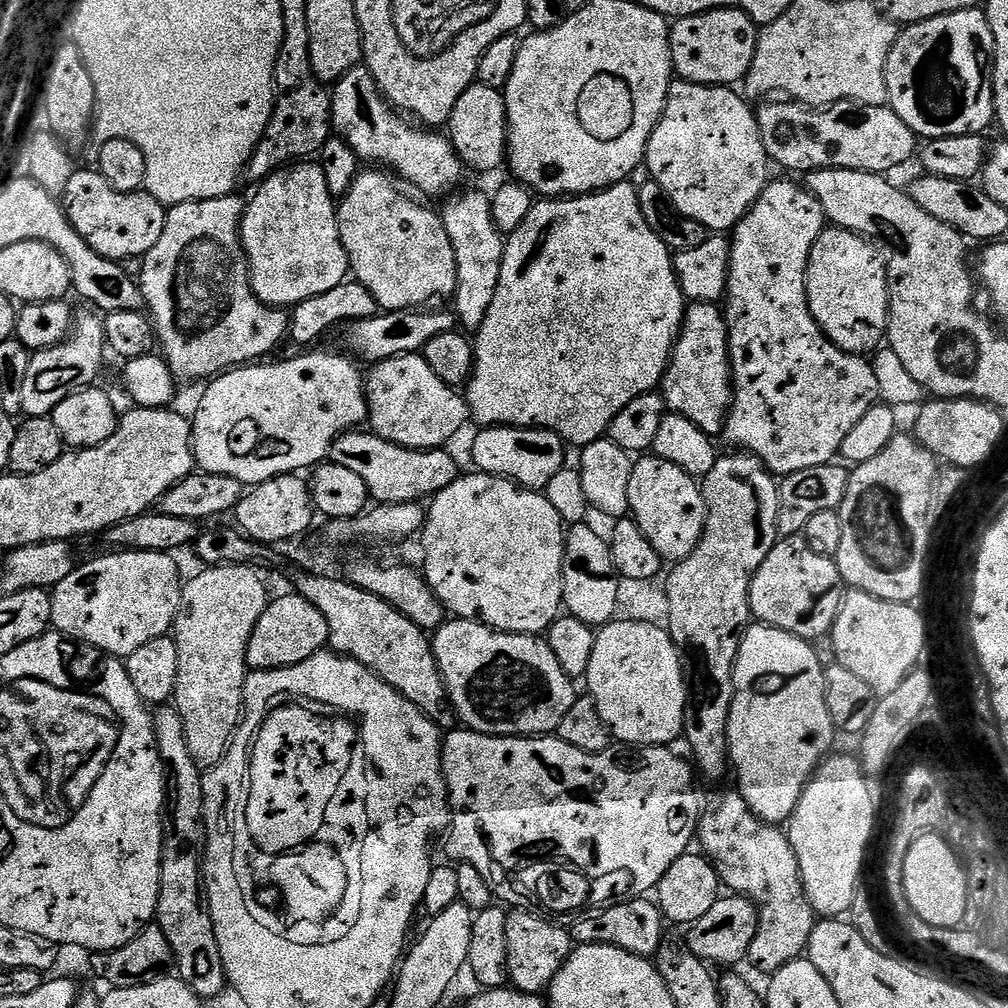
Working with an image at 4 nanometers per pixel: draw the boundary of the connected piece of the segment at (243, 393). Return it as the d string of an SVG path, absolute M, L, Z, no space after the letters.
M308 350L305 356L296 356L293 360L280 360L277 364L268 364L269 362L261 363L259 366L237 366L231 370L225 371L223 374L215 377L207 385L208 388L204 392L204 397L200 400L200 409L196 412L196 417L193 415L191 417L190 423L192 425L192 458L195 464L195 467L199 469L201 473L208 473L210 475L228 475L230 478L237 479L240 484L243 486L255 486L257 484L261 484L262 482L266 482L267 480L272 480L276 476L286 476L289 474L296 474L299 473L301 470L299 468L308 468L307 470L312 470L317 467L321 462L328 460L328 452L332 448L332 443L335 442L336 437L340 435L341 432L347 432L349 430L356 430L361 427L360 423L365 423L368 420L368 397L364 394L364 381L365 377L362 375L360 376L360 368L358 365L355 364L357 361L353 359L351 355L348 356L339 356L336 352L312 352L316 350Z

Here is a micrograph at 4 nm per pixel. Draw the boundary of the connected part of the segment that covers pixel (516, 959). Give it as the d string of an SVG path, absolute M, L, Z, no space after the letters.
M512 910L506 922L506 954L511 987L520 992L543 993L552 983L554 974L573 950L572 933L559 923L544 920L532 912Z

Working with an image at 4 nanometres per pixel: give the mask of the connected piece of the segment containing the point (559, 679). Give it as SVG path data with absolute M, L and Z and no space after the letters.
M452 618L435 629L431 643L451 707L473 732L539 738L555 733L566 710L574 706L578 689L554 658L547 639L498 632L476 620Z

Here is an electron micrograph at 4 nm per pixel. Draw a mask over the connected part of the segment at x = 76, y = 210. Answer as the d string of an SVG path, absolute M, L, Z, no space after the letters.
M99 170L92 172L73 171L66 182L62 193L64 213L69 222L86 238L88 245L99 256L105 256L117 262L129 262L135 258L143 258L162 238L162 230L168 217L165 205L158 202L146 190L138 192L119 192L102 178Z

